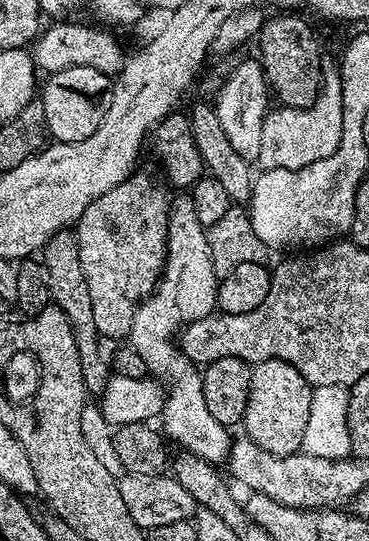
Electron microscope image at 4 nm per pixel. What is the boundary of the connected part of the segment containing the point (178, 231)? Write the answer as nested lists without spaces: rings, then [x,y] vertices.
[[[183,196],[176,202],[174,199],[170,203],[167,216],[167,256],[157,285],[135,307],[129,346],[145,360],[148,371],[169,387],[163,400],[162,433],[172,443],[175,441],[179,450],[193,452],[201,456],[201,460],[212,464],[228,461],[233,438],[232,435],[227,435],[230,434],[228,427],[217,424],[209,408],[205,408],[203,375],[197,369],[196,363],[185,357],[182,349],[176,343],[174,346],[171,341],[174,338],[176,341],[177,332],[182,331],[184,326],[213,313],[216,309],[219,280],[220,275],[215,273],[215,265],[209,252],[207,232],[197,220],[193,200],[189,196]]]

